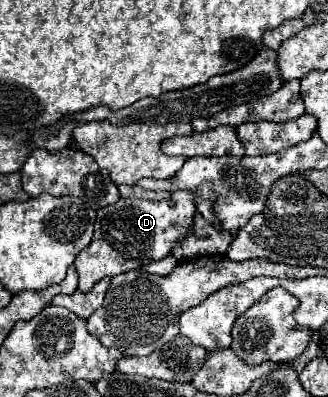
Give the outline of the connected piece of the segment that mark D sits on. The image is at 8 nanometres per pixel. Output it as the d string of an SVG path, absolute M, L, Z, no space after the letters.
M177 190L167 200L117 200L97 212L95 234L87 250L75 258L75 268L79 274L79 290L87 292L99 280L107 276L117 276L129 270L143 268L155 260L171 254L175 244L179 244L189 232L193 232L193 222L197 214L195 194L191 190Z

